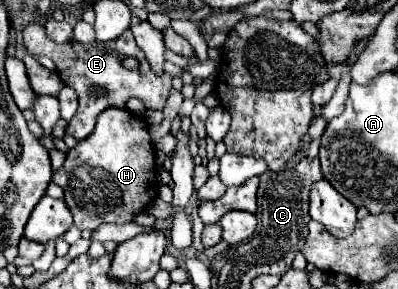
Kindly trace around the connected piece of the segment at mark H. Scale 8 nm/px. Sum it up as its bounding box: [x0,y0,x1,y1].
[53,108,159,232]

